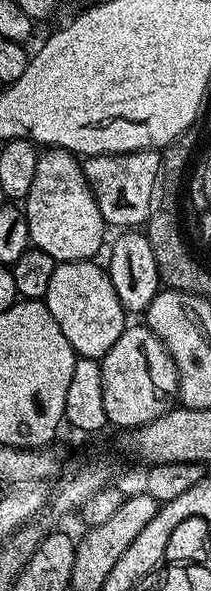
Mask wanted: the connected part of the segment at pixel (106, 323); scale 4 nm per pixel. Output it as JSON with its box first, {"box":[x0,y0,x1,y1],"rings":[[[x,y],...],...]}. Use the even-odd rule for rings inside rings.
{"box":[45,260,125,360],"rings":[[[95,260],[58,263],[49,279],[45,301],[49,312],[53,312],[53,320],[61,324],[61,332],[65,332],[65,340],[69,340],[76,355],[102,360],[123,334],[125,311],[121,300],[117,300],[110,274],[97,263]]]}

